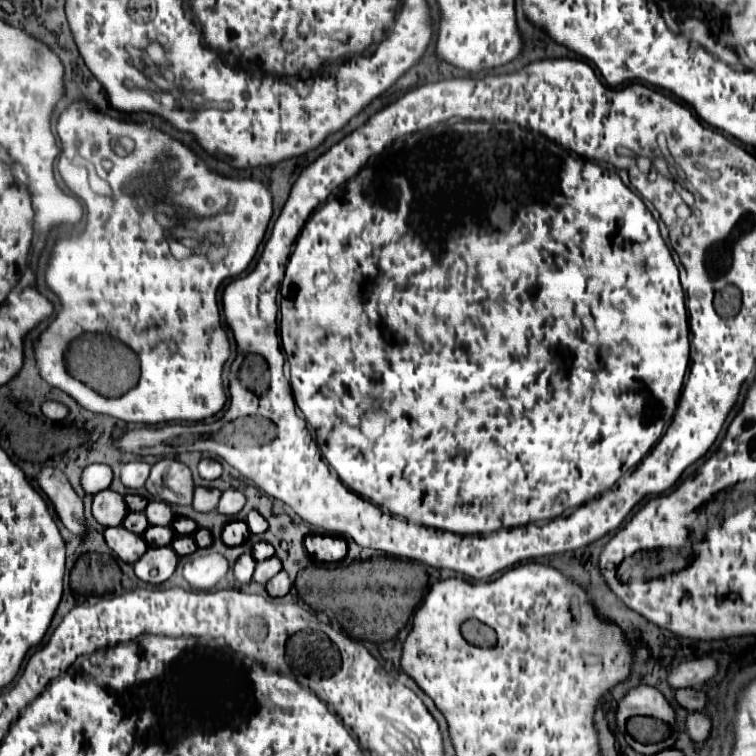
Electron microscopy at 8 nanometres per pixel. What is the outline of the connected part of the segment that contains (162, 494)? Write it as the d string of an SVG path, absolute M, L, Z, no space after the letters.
M161 459L151 467L145 489L169 505L191 505L195 487L187 465L175 459Z

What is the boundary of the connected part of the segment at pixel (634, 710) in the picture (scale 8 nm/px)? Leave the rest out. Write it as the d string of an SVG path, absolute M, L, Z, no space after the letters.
M639 685L635 689L629 689L623 699L617 703L617 711L615 711L615 723L617 723L617 729L621 731L621 735L629 741L629 745L645 755L651 755L653 751L645 751L643 747L637 745L637 741L633 741L631 737L625 735L625 721L633 715L647 715L647 717L655 717L663 723L669 723L669 725L675 725L675 713L671 709L671 705L665 701L665 697L655 689L655 687L649 687L649 685Z

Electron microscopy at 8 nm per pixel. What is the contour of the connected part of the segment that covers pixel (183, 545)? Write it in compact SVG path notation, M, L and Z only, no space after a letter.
M177 535L171 543L171 547L175 549L177 555L189 555L189 553L195 553L197 551L197 543L193 539L193 535Z

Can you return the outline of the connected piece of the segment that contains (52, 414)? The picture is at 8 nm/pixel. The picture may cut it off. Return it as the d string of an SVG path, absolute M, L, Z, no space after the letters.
M45 401L45 403L41 405L41 411L43 411L43 415L45 415L47 419L51 419L51 421L61 421L61 419L67 417L65 405L61 405L61 403L57 403L57 401Z

